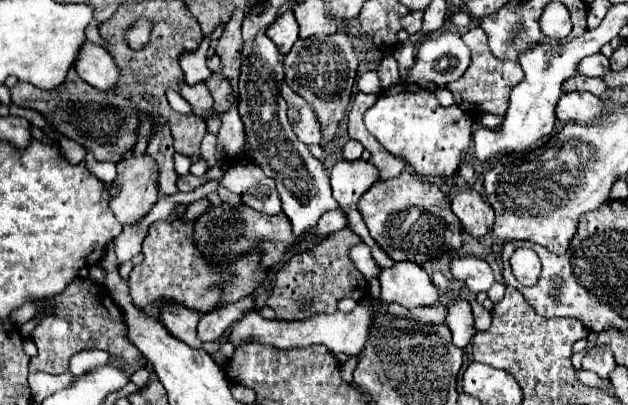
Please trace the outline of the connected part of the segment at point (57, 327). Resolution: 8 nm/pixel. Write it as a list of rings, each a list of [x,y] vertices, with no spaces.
[[[75,278],[61,294],[49,298],[47,302],[55,302],[55,306],[47,310],[49,314],[31,332],[31,338],[37,344],[39,354],[35,358],[31,358],[29,372],[41,370],[41,372],[47,372],[47,374],[61,374],[61,372],[65,372],[69,368],[69,358],[73,354],[77,354],[81,350],[91,350],[91,348],[107,350],[111,356],[123,358],[125,366],[129,366],[129,368],[135,368],[141,362],[141,352],[127,340],[127,326],[125,326],[125,320],[123,320],[123,312],[119,310],[119,306],[115,304],[115,300],[111,298],[111,294],[109,294],[109,290],[105,286],[93,284],[89,280],[83,280],[83,278]]]

